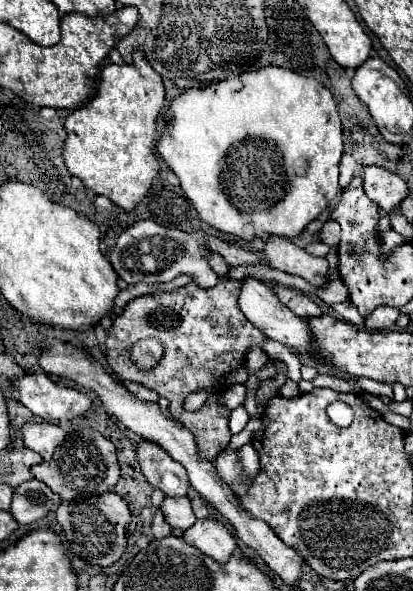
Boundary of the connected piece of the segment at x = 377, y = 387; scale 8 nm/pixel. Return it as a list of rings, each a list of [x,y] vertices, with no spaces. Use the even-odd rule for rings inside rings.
[[[357,377],[357,378],[348,378],[353,383],[356,383],[356,385],[360,385],[360,388],[365,393],[373,394],[375,396],[387,396],[391,399],[393,399],[393,391],[391,386],[386,385],[384,383],[380,383],[377,381],[374,381],[372,379],[368,379],[366,377]]]

